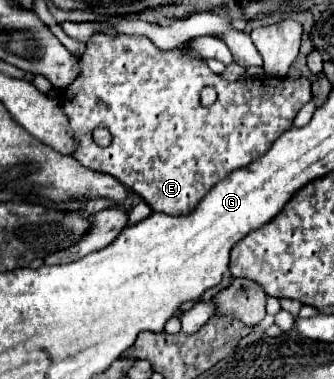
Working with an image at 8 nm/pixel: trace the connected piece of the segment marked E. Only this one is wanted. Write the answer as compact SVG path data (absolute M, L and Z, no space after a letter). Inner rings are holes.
M95 32L87 46L85 46L85 52L79 56L79 76L65 88L59 92L59 104L71 124L71 130L75 132L75 152L73 152L73 158L77 162L81 162L83 166L87 166L89 170L97 170L97 172L105 172L105 174L111 174L113 178L117 178L121 184L125 184L127 188L131 188L135 194L139 194L149 206L153 212L165 212L165 214L171 214L171 216L183 216L183 214L189 214L195 210L195 206L203 200L203 196L217 184L221 182L223 178L227 178L233 170L237 168L243 168L243 166L249 166L253 160L261 158L267 148L271 148L271 144L285 132L293 126L293 118L297 116L297 112L311 100L311 82L307 78L299 78L299 80L289 80L289 78L271 78L271 76L253 76L253 78L241 78L241 80L235 80L235 82L227 82L225 78L221 78L219 74L213 74L207 66L207 60L205 58L199 58L191 52L189 48L189 42L183 42L179 46L175 46L173 50L159 50L147 36L127 36L127 34L115 34L115 36L109 36L109 34L103 34L103 32ZM207 86L213 86L217 90L217 100L215 104L211 104L209 108L203 108L199 104L199 94L203 88ZM103 124L109 128L111 136L113 136L113 142L107 146L107 148L99 148L95 146L93 142L93 130Z

